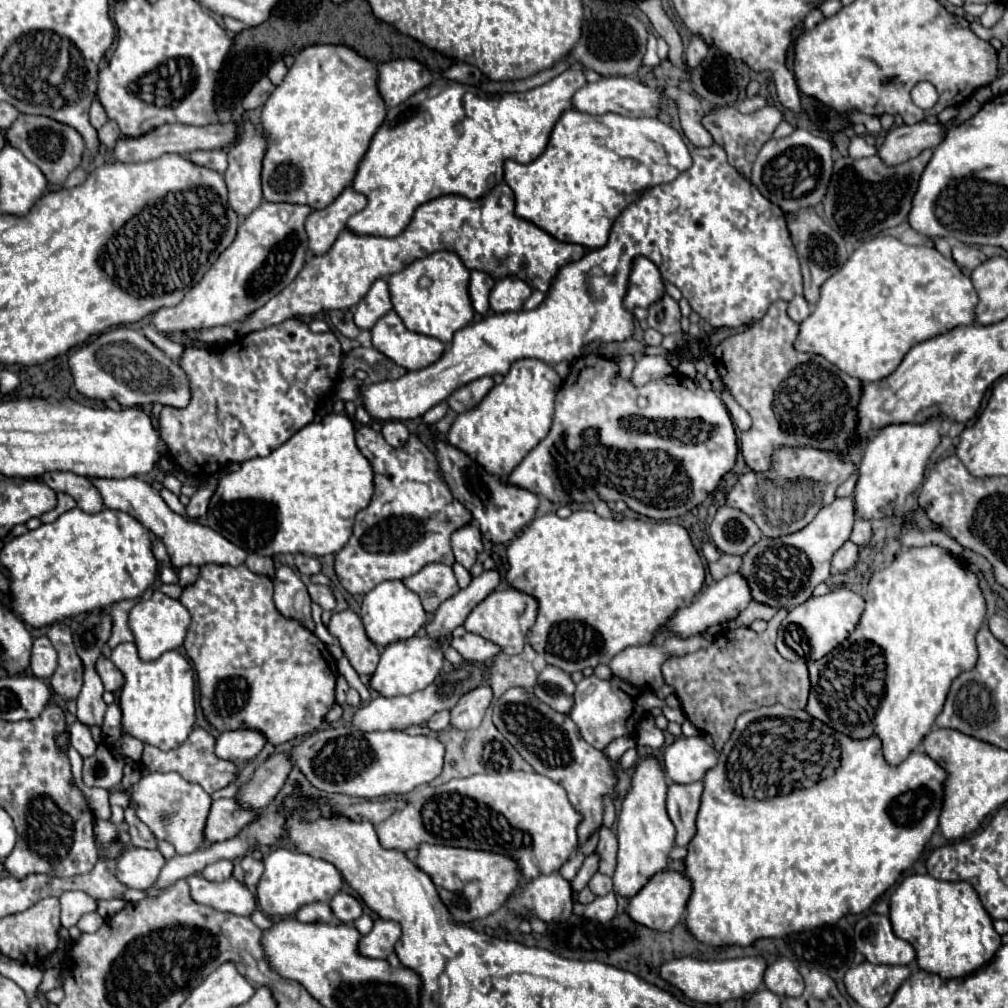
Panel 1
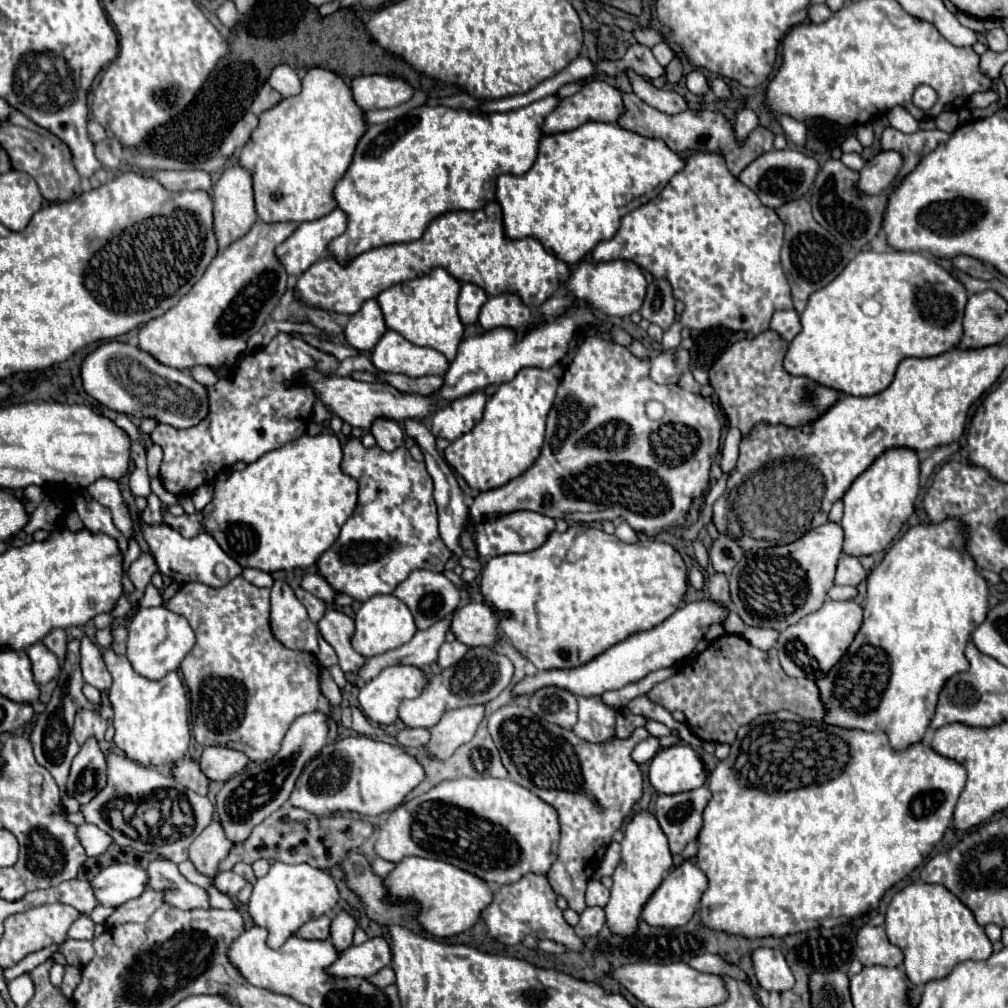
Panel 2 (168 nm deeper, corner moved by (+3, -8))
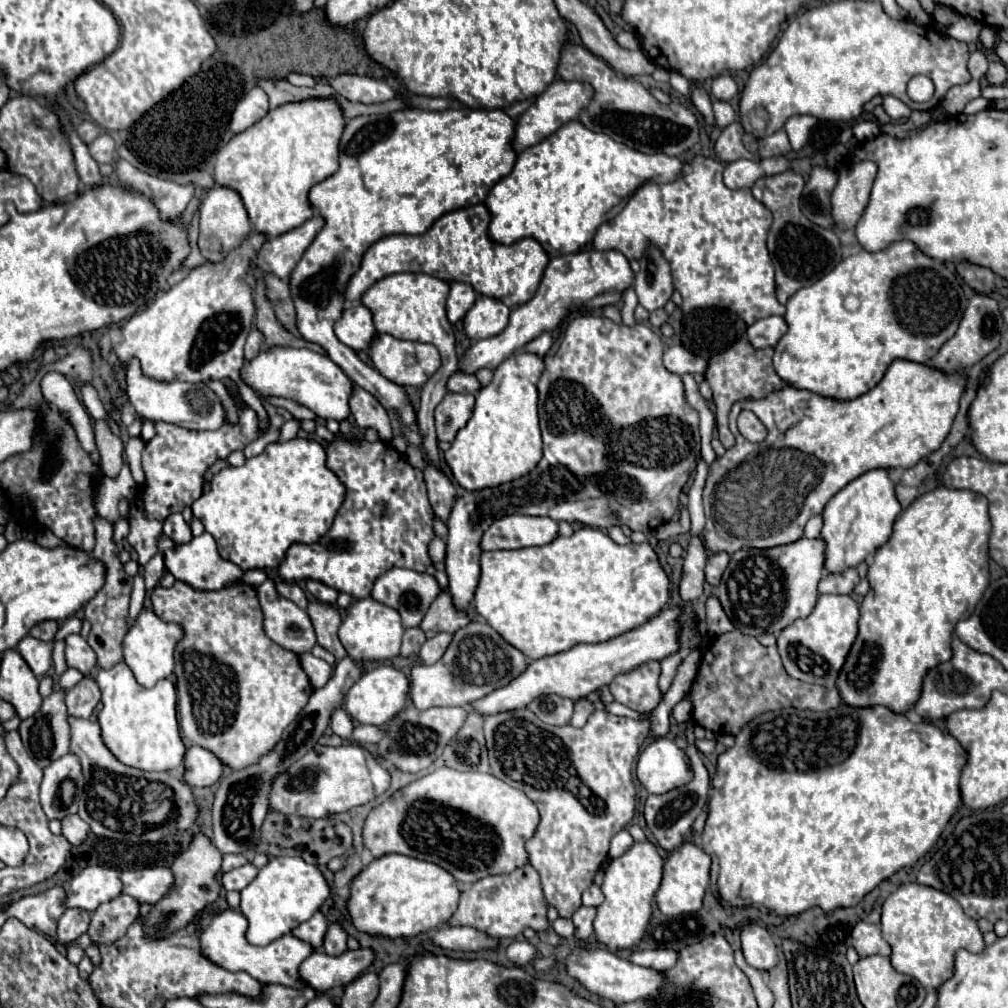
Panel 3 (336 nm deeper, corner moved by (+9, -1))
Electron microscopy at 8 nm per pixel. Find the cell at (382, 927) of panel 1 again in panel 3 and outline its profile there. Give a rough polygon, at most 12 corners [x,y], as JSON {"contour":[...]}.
{"contour":[[371,949],[313,951],[299,977],[317,993],[345,987],[373,961]]}

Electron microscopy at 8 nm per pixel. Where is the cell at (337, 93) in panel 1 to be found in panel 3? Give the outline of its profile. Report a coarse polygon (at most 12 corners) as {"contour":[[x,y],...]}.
{"contour":[[337,103],[271,109],[217,153],[273,239],[313,217],[305,195],[339,169]]}

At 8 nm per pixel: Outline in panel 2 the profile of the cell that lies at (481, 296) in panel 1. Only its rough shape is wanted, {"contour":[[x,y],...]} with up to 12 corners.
{"contour":[[465,282],[457,300],[461,322],[477,322],[487,300],[483,288]]}

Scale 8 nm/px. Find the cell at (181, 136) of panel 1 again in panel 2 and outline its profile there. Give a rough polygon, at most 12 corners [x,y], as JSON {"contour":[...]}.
{"contour":[[247,114],[221,142],[219,154],[229,158],[245,146],[257,116]]}

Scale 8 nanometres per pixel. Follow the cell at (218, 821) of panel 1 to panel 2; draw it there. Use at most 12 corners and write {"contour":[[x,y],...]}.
{"contour":[[213,820],[189,848],[197,872],[213,878],[233,842]]}

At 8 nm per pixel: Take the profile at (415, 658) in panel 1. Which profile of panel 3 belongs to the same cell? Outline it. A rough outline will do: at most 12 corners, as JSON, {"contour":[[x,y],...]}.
{"contour":[[375,665],[347,691],[345,711],[381,727],[405,707],[409,679]]}

